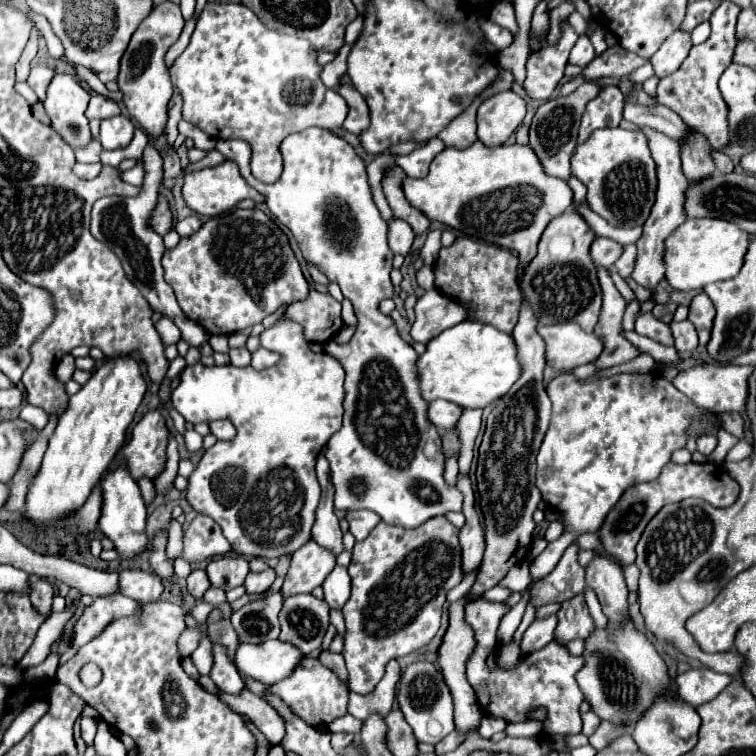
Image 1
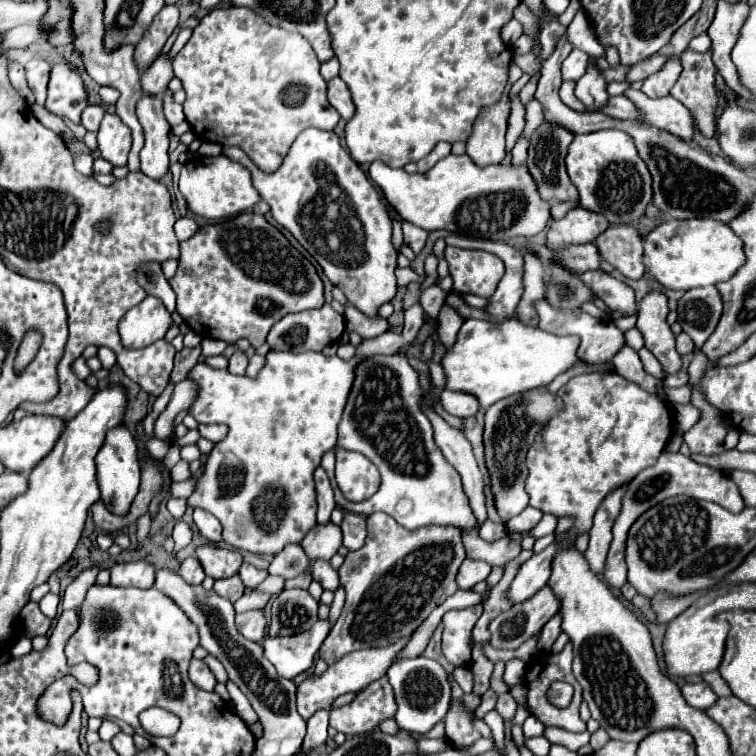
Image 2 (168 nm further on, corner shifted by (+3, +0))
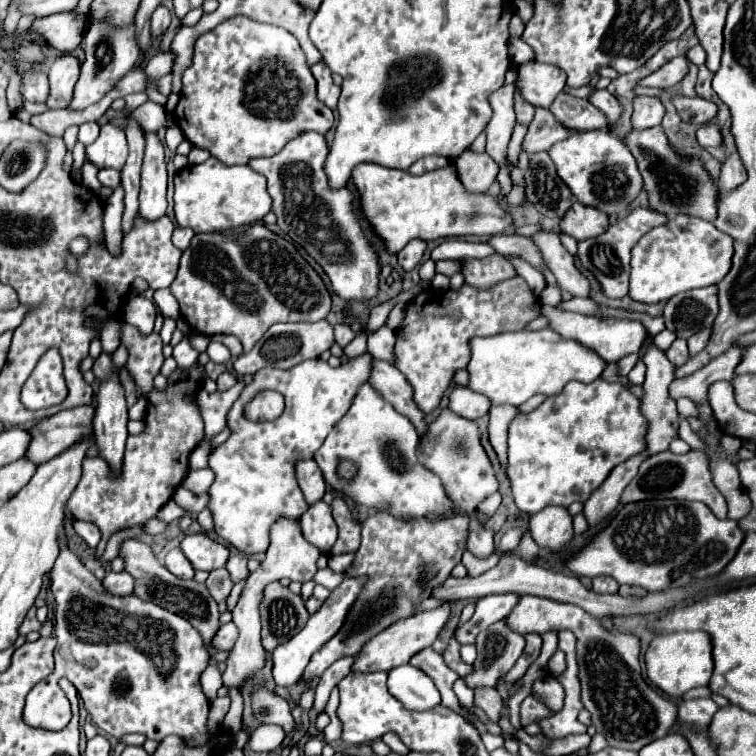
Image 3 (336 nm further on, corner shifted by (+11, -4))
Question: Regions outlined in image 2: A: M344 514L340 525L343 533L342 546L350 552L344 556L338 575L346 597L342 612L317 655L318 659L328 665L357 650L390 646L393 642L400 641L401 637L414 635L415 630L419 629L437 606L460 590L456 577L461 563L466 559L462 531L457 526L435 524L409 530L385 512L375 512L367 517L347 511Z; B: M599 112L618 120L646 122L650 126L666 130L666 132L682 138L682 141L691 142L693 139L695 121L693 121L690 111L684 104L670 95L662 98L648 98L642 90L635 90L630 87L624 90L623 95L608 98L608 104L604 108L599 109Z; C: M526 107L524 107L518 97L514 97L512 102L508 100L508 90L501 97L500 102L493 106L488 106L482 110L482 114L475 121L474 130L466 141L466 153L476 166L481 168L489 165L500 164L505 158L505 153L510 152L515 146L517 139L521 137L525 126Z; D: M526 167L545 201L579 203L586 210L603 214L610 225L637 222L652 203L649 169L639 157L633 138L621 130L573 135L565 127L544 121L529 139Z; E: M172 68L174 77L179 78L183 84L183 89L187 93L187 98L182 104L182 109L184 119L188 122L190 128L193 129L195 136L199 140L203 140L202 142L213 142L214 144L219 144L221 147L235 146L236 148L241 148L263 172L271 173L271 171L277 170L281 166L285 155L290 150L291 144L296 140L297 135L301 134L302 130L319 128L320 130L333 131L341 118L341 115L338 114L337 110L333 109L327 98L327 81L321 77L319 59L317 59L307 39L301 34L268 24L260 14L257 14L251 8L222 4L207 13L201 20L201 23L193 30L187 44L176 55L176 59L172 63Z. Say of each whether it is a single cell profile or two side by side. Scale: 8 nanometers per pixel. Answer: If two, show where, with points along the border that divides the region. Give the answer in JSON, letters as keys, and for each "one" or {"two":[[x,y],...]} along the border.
{"A":{"two":[[366,517],[366,536],[363,545],[358,549],[350,551]]},"B":{"two":[[623,95],[633,104],[640,114],[641,120]]},"C":{"two":[[511,103],[506,121],[506,151]]},"D":{"two":[[574,135],[567,146],[564,164],[566,174],[577,190],[578,202]]},"E":"one"}

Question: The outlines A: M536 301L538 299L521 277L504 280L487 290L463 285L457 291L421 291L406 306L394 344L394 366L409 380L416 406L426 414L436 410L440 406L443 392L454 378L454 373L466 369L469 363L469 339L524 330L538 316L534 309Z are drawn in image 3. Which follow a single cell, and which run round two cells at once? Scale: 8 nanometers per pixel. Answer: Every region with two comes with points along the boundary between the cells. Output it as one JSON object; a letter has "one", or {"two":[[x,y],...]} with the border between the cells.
{"A":"one"}

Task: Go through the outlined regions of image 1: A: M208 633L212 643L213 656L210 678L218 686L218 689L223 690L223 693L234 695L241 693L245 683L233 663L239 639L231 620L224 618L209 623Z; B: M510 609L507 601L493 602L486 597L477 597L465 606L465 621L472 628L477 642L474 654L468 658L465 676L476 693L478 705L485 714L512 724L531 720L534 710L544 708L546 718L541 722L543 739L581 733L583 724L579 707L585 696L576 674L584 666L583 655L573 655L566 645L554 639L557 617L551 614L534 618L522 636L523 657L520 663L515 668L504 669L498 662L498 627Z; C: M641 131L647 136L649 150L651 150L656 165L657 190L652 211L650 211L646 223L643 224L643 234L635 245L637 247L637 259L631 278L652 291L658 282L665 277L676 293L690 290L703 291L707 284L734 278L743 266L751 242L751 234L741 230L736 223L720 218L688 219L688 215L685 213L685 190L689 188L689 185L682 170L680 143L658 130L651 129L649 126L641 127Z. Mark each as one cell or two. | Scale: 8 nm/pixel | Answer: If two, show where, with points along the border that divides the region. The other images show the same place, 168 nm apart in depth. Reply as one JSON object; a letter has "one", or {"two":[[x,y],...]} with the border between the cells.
{"A":{"two":[[212,643],[217,641],[221,644],[232,659]]},"B":{"two":[[553,639],[536,651],[523,655]]},"C":{"two":[[687,219],[664,241],[663,264],[665,276]]}}

